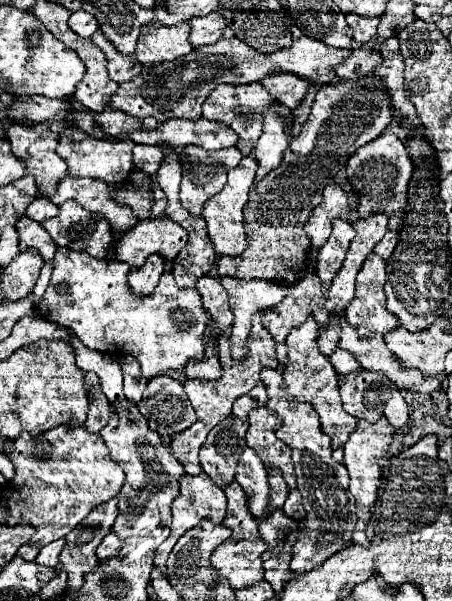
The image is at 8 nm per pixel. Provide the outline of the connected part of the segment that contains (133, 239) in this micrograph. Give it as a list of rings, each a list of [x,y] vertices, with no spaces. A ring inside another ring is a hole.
[[[159,217],[138,221],[130,231],[116,243],[116,261],[124,261],[132,267],[142,267],[152,253],[172,261],[188,241],[183,227],[168,219]]]

